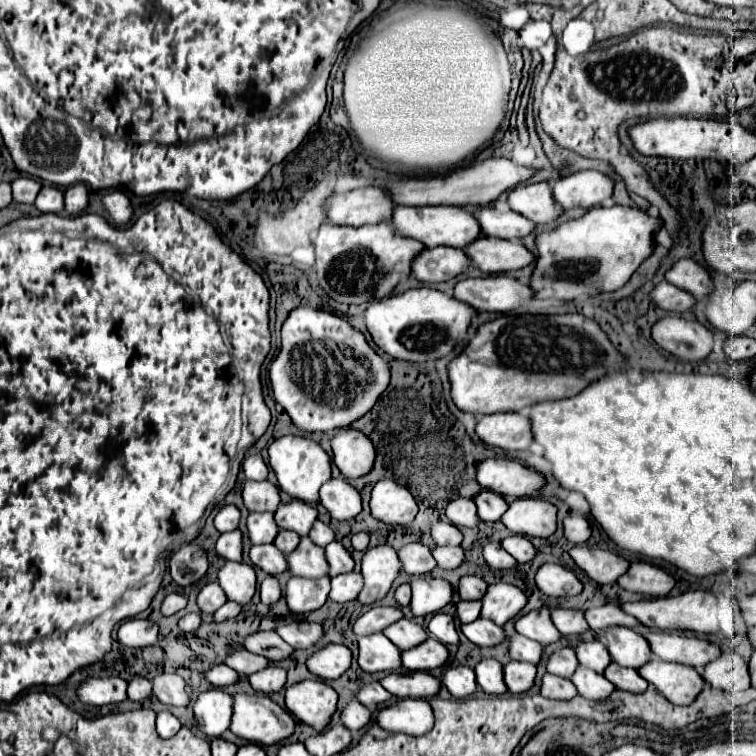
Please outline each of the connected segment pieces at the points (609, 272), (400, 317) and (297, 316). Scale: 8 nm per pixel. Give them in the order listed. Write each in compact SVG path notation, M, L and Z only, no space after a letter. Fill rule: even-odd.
M594 206L584 216L566 220L554 230L544 230L536 236L538 258L532 270L530 288L534 288L534 298L556 298L556 300L576 300L578 296L596 296L602 292L620 290L634 270L644 262L646 256L652 254L654 248L654 232L658 228L658 218L652 218L638 208L630 206Z
M424 286L372 302L364 312L364 322L376 346L384 350L390 358L408 362L430 362L454 350L454 346L466 334L466 328L474 314L476 310L466 306L464 302L458 302L444 292Z
M300 306L290 312L280 334L282 348L270 364L270 382L276 402L300 430L326 432L350 426L376 404L390 382L386 362L368 346L364 334L340 316Z

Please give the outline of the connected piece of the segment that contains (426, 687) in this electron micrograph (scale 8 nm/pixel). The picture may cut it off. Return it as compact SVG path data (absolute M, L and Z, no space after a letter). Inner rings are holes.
M392 672L380 684L398 698L430 698L440 688L440 680L428 672Z

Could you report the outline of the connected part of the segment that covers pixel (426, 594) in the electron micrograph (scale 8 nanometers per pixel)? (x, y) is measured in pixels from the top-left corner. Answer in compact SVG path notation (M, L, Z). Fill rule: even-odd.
M414 576L410 580L412 602L410 610L414 616L428 616L446 606L452 598L452 586L446 580L436 580L430 576Z

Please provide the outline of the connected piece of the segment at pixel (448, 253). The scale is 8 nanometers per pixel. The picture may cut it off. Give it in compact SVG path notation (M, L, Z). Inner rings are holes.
M424 248L412 262L412 274L420 282L444 282L460 274L462 268L468 264L468 256L458 248Z

